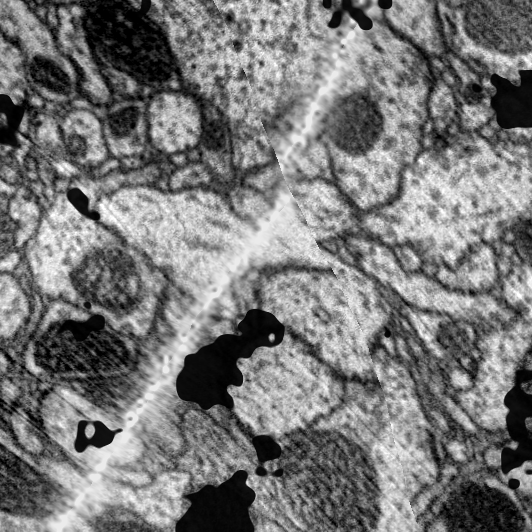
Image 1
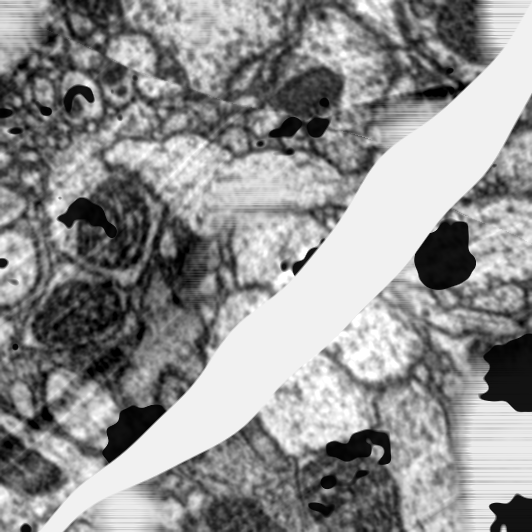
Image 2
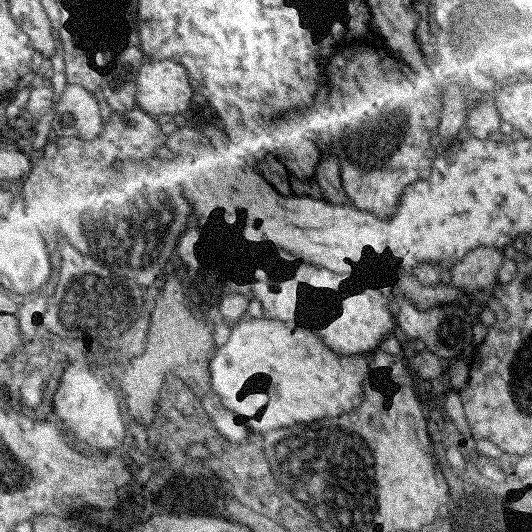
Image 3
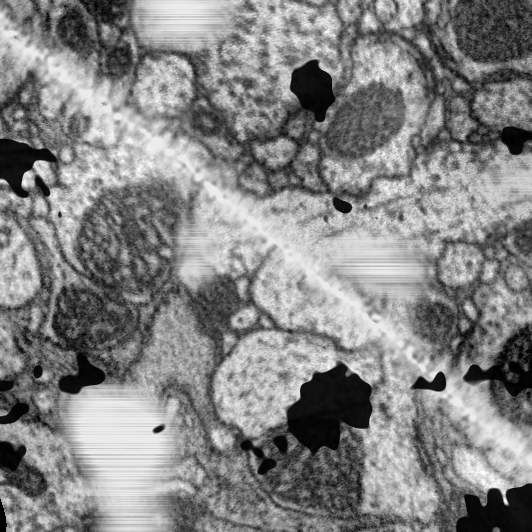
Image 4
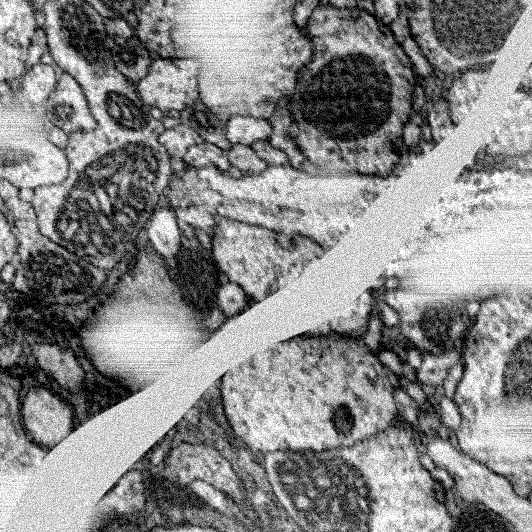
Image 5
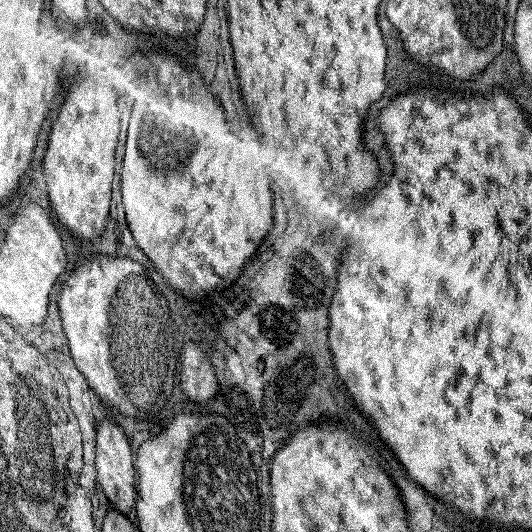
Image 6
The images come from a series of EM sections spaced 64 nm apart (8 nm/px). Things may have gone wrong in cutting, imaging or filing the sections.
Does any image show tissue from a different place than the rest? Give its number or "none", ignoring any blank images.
6

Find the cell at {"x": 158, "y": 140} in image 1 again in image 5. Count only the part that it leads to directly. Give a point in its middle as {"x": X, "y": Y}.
{"x": 171, "y": 88}

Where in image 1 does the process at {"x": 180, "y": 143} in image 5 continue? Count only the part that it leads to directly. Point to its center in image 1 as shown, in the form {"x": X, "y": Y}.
{"x": 194, "y": 174}

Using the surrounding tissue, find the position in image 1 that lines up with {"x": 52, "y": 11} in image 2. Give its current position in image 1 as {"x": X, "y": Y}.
{"x": 88, "y": 62}

